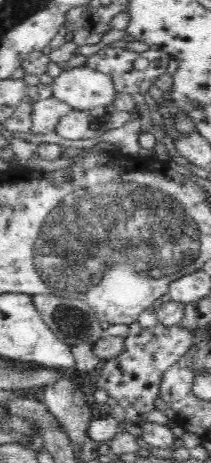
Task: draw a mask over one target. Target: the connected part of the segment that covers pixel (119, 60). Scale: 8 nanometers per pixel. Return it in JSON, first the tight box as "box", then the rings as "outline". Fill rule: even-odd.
{"box":[81,45,171,95],"outline":[[[106,45],[95,54],[87,56],[85,64],[81,67],[109,75],[119,94],[145,95],[149,93],[149,88],[155,84],[155,80],[167,73],[171,57],[171,54],[161,49],[148,49],[138,54]],[[139,56],[147,60],[147,66],[143,70],[135,69],[135,59]]]}

